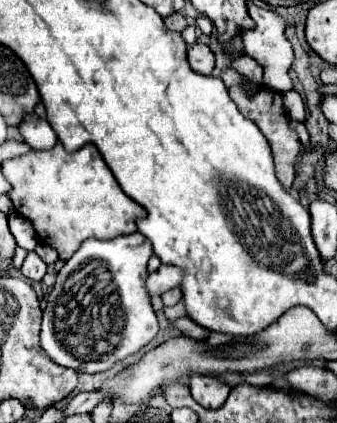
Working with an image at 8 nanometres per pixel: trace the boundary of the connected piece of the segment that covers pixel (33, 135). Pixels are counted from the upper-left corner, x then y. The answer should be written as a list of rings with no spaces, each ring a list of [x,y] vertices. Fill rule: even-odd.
[[[45,119],[21,121],[19,133],[23,137],[23,143],[27,143],[31,149],[51,149],[57,143],[57,135]]]

